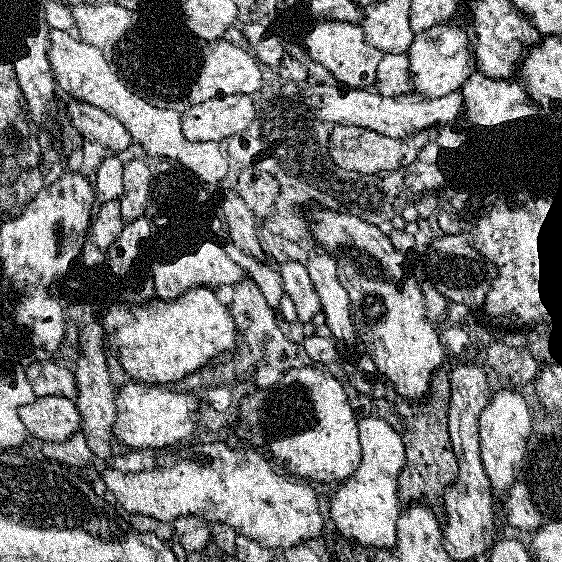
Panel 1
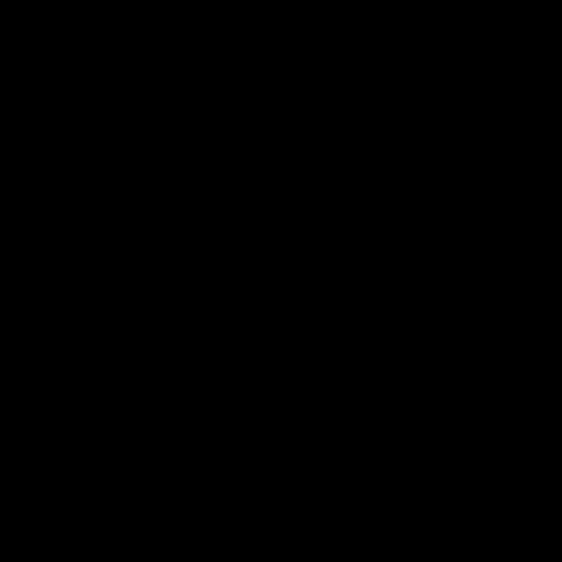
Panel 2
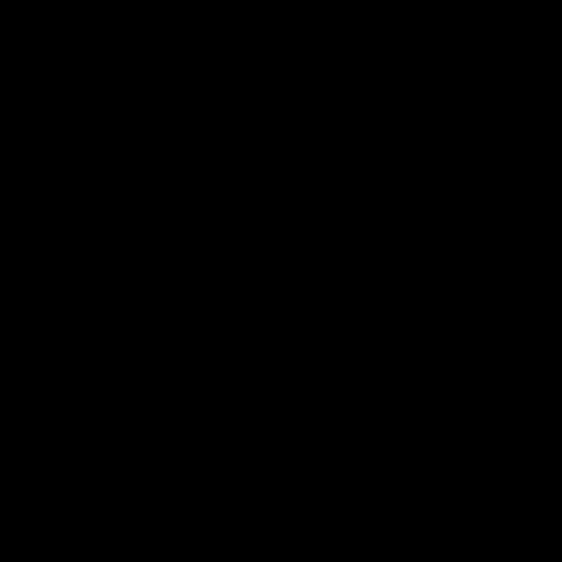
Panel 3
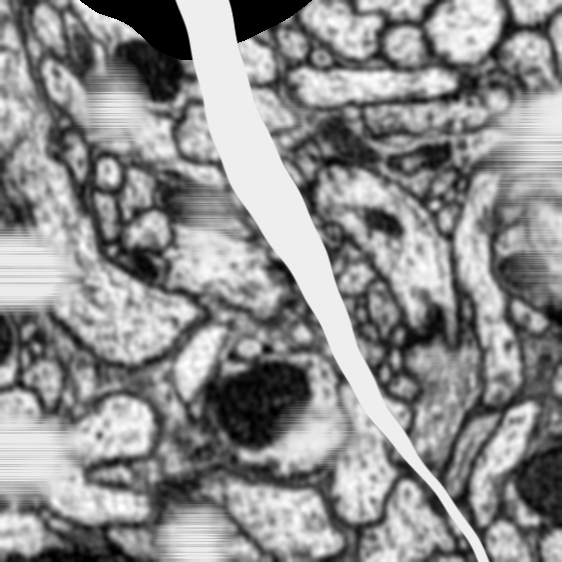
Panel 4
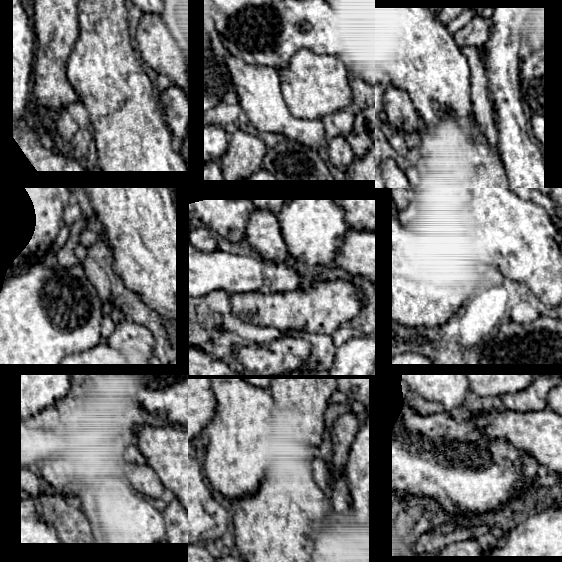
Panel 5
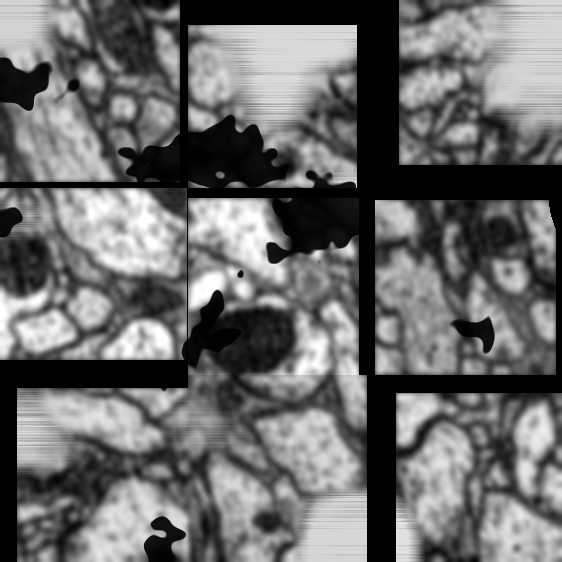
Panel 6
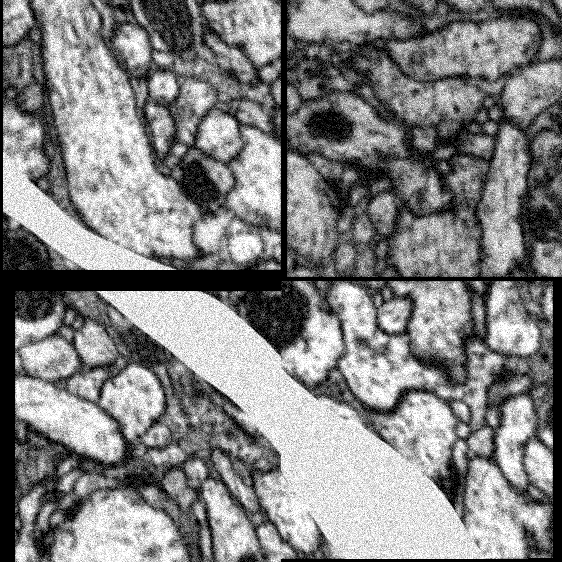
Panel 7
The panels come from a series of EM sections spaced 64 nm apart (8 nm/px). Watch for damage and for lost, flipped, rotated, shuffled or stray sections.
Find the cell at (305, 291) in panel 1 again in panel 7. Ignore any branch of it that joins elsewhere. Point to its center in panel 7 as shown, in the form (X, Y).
(363, 231)

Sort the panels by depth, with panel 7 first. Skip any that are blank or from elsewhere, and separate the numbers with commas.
7, 6, 5, 4, 1

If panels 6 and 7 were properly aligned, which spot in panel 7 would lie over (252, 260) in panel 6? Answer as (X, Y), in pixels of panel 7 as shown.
(298, 234)

